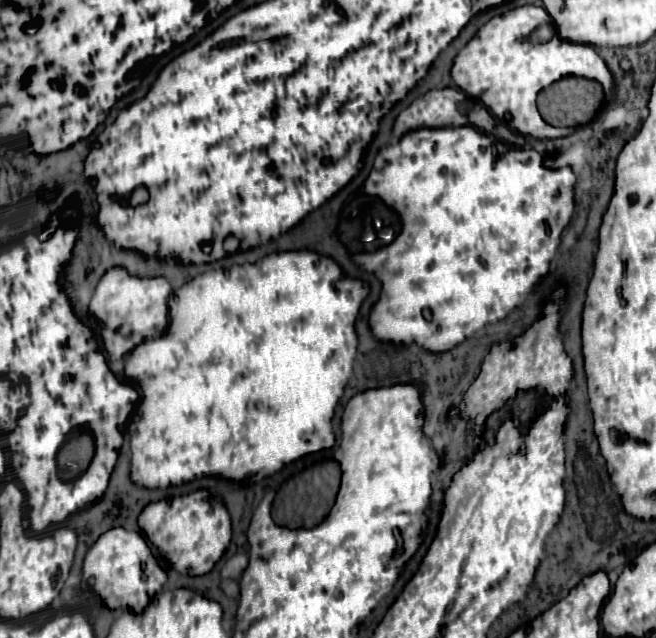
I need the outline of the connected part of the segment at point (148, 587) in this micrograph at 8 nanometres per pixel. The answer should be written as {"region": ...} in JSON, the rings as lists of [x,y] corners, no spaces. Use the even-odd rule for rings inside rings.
{"region":[[[111,528],[99,536],[85,556],[83,570],[89,570],[95,578],[95,592],[103,598],[109,608],[127,606],[131,612],[143,612],[149,600],[167,582],[167,570],[159,556],[147,544],[145,536],[137,530]]]}

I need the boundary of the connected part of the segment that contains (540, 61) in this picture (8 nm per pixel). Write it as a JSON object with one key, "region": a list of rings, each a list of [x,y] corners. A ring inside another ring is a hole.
{"region":[[[519,6],[509,10],[505,16],[491,18],[457,54],[451,78],[459,88],[471,92],[471,96],[479,96],[495,116],[501,120],[507,118],[509,126],[517,132],[533,138],[559,138],[571,134],[573,128],[555,128],[543,122],[535,102],[537,94],[565,76],[583,76],[601,82],[607,94],[613,96],[615,78],[593,46],[571,44],[557,36],[549,42],[531,42],[529,36],[541,24],[553,24],[547,10],[541,6]]]}

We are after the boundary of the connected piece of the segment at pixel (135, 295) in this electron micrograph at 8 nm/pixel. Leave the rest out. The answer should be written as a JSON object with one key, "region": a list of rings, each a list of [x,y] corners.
{"region":[[[115,266],[99,280],[89,304],[89,314],[103,326],[103,346],[109,360],[119,360],[129,354],[137,344],[159,338],[169,326],[167,300],[171,294],[171,282],[165,276],[141,278],[129,274],[125,268]]]}

